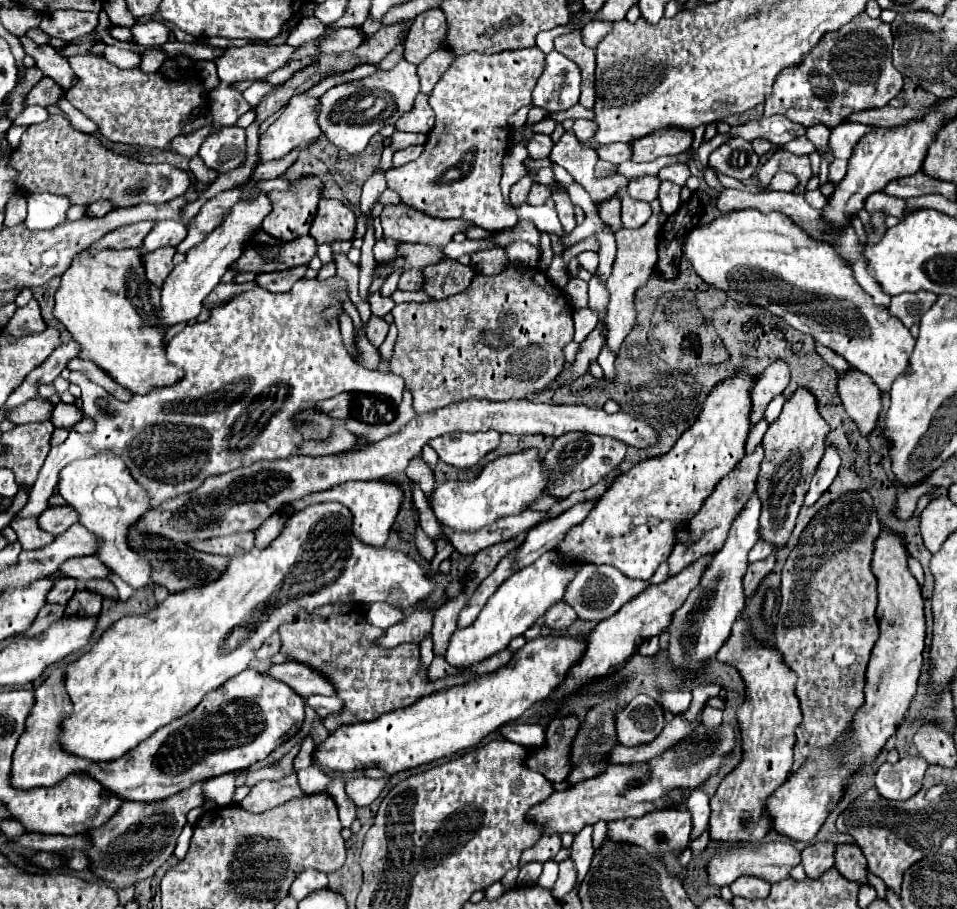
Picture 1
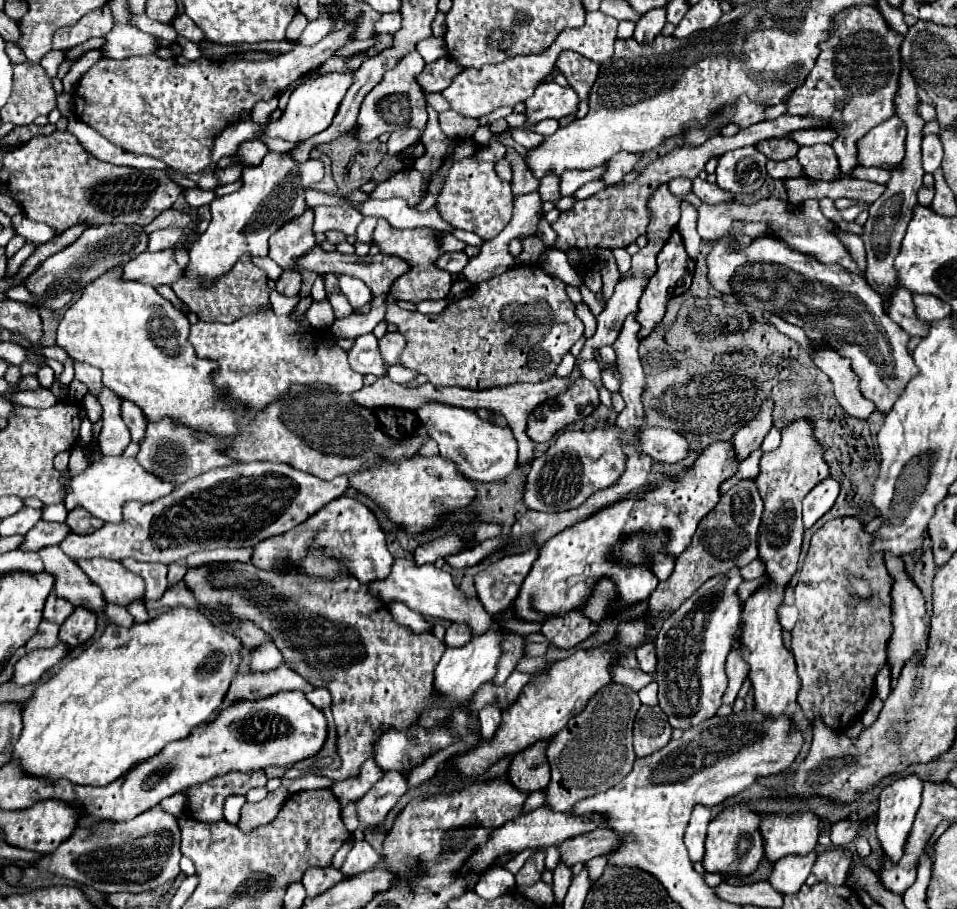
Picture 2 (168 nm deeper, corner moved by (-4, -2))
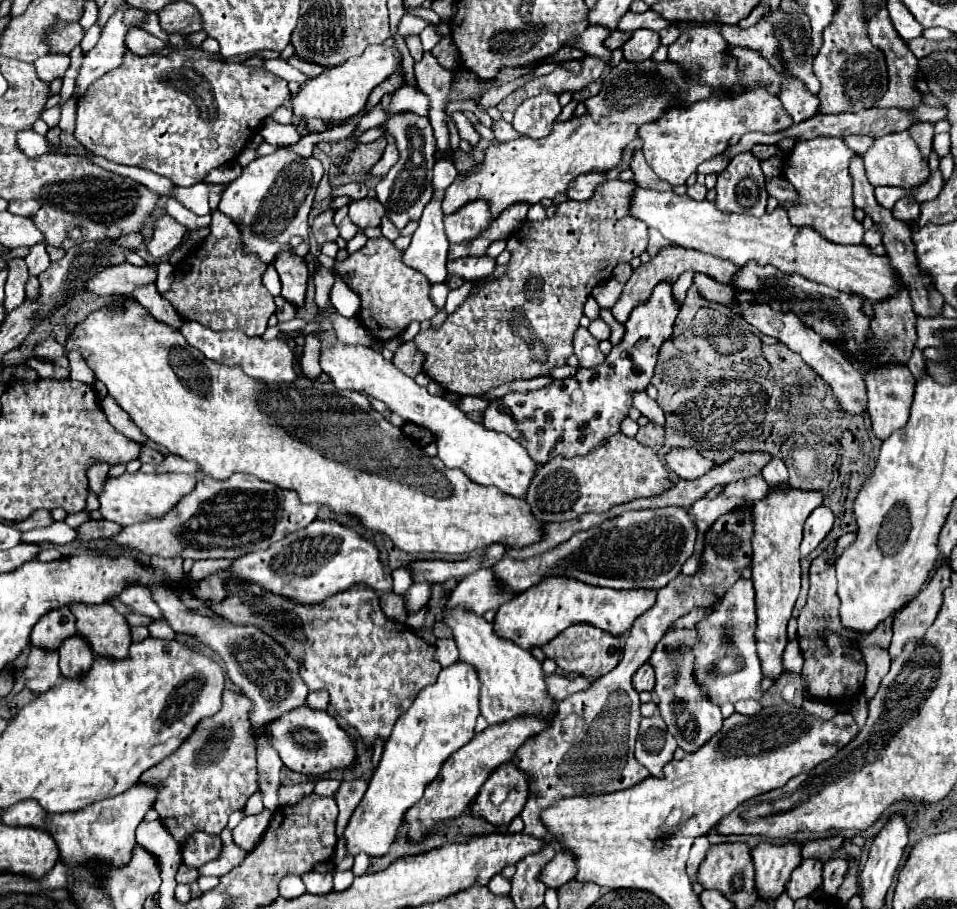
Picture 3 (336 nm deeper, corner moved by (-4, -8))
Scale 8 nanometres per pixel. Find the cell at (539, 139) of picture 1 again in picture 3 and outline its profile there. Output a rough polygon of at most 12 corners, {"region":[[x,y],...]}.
{"region":[[494,122],[498,142],[510,142],[520,136],[514,126],[504,122]]}

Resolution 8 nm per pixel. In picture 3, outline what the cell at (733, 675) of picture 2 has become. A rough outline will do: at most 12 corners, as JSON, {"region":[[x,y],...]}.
{"region":[[752,580],[696,624],[696,678],[724,702],[760,700]]}

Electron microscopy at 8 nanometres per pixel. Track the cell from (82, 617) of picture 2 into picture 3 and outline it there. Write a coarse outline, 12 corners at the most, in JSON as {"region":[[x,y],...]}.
{"region":[[78,634],[58,648],[60,672],[78,676],[94,662],[86,640]]}

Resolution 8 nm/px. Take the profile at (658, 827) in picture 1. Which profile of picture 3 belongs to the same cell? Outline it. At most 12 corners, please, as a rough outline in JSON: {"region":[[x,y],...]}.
{"region":[[558,850],[544,866],[540,880],[560,888],[574,878],[574,856]]}

